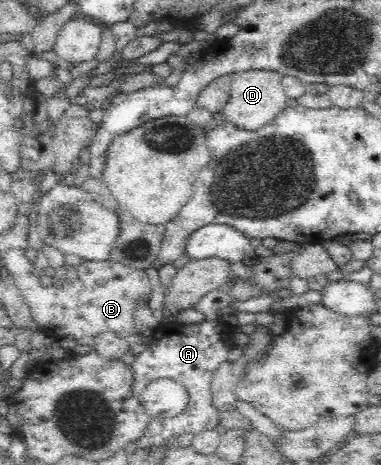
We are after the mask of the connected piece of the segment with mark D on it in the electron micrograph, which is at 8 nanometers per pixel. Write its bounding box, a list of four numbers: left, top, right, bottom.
[221,69,288,131]

